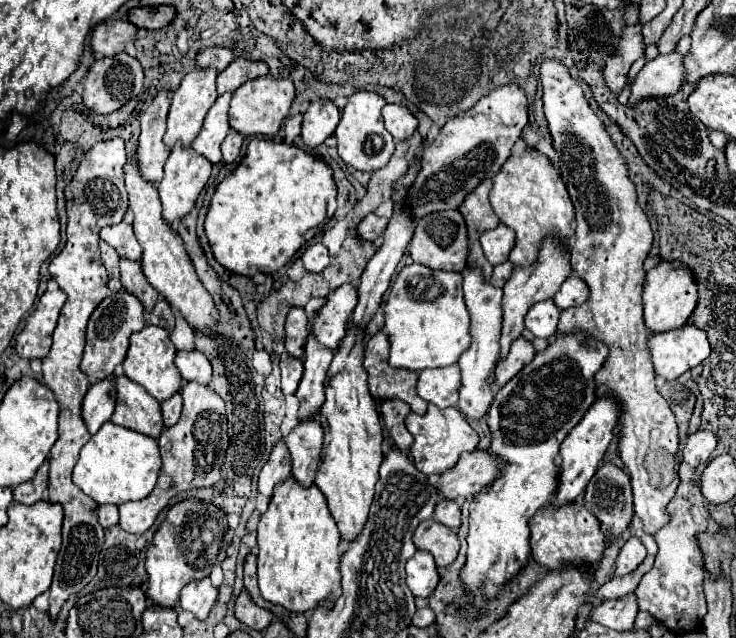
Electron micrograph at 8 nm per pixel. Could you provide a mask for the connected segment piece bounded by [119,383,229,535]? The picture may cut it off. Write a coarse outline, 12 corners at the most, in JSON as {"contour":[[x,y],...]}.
{"contour":[[187,383],[181,419],[159,437],[149,497],[119,507],[127,533],[195,489],[223,479],[225,401]]}

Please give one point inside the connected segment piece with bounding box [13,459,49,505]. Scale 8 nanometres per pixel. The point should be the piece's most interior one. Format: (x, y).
(32, 491)

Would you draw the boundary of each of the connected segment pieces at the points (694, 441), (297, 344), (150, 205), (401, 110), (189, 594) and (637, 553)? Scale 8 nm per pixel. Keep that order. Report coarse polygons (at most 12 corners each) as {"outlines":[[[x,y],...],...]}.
{"outlines":[[[711,431],[689,435],[681,455],[687,465],[709,461],[717,437]],[[293,307],[285,321],[285,349],[303,357],[309,319]],[[125,163],[133,229],[147,281],[199,333],[217,309],[157,187]],[[385,105],[383,119],[395,141],[407,141],[417,119],[401,105]],[[209,577],[185,585],[179,605],[203,621],[217,601]],[[631,537],[617,557],[615,573],[635,571],[647,557],[641,539]]]}

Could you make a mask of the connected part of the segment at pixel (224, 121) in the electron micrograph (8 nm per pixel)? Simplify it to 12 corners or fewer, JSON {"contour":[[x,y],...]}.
{"contour":[[233,93],[217,97],[191,145],[211,163],[221,161],[221,141],[231,131]]}

